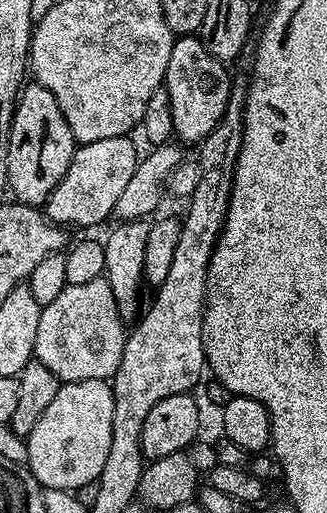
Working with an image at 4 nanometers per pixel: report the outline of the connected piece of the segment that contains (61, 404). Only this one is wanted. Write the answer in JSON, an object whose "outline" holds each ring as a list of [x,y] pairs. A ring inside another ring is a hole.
{"outline":[[[82,380],[81,382],[60,383],[53,402],[49,402],[45,414],[37,418],[37,426],[25,441],[28,448],[26,467],[31,469],[35,480],[44,489],[56,488],[62,492],[77,490],[86,484],[98,481],[101,466],[105,466],[105,458],[109,455],[109,438],[113,438],[113,398],[111,384],[105,380]]]}

